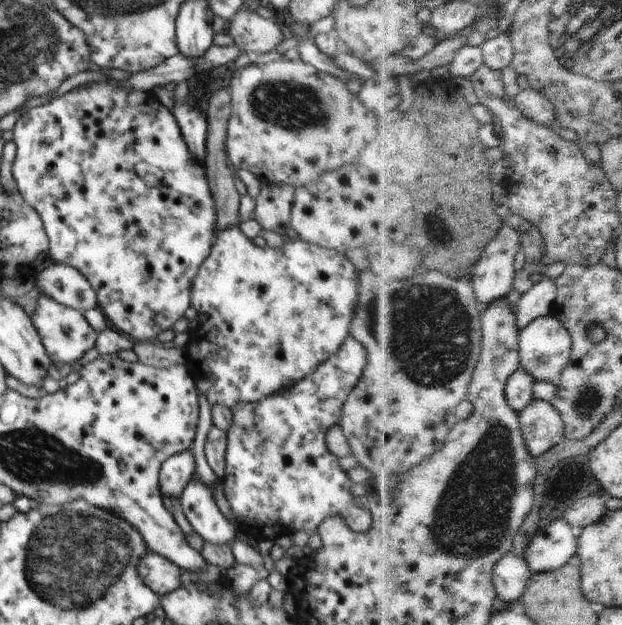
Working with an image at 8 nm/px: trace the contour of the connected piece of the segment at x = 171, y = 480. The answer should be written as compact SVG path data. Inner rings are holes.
M190 449L169 457L162 465L159 477L160 493L174 499L181 496L195 471L195 461Z

